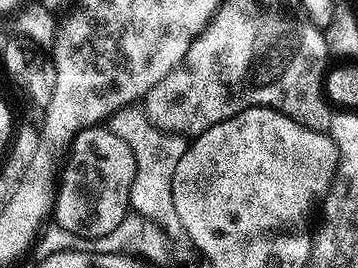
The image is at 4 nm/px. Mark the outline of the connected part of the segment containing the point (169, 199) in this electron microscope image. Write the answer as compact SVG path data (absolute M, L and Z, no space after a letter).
M139 107L118 109L109 118L109 128L113 135L117 135L117 139L125 139L125 143L129 143L129 151L133 151L135 178L131 188L131 209L143 217L152 219L172 216L175 213L173 171L177 171L177 163L181 163L181 155L185 155L188 138L161 131Z

